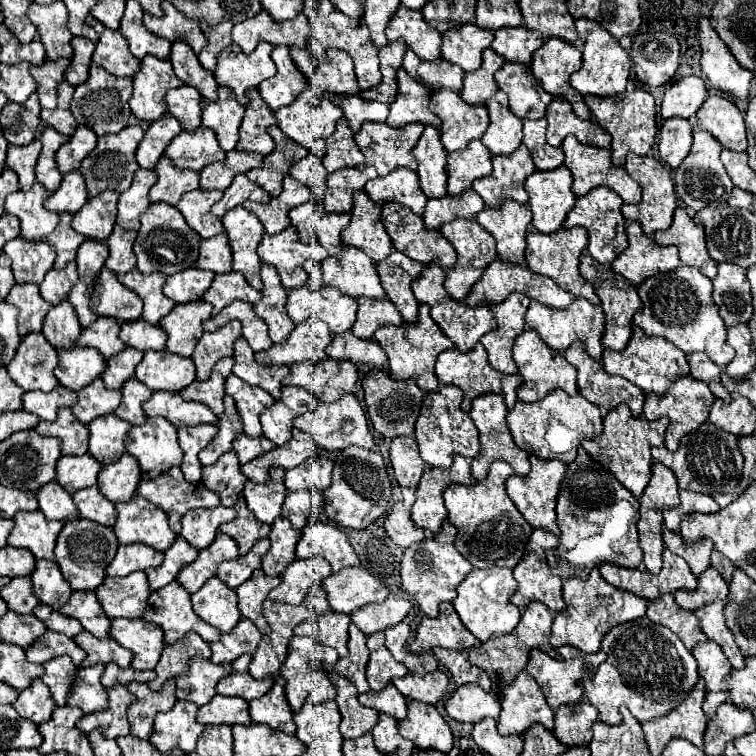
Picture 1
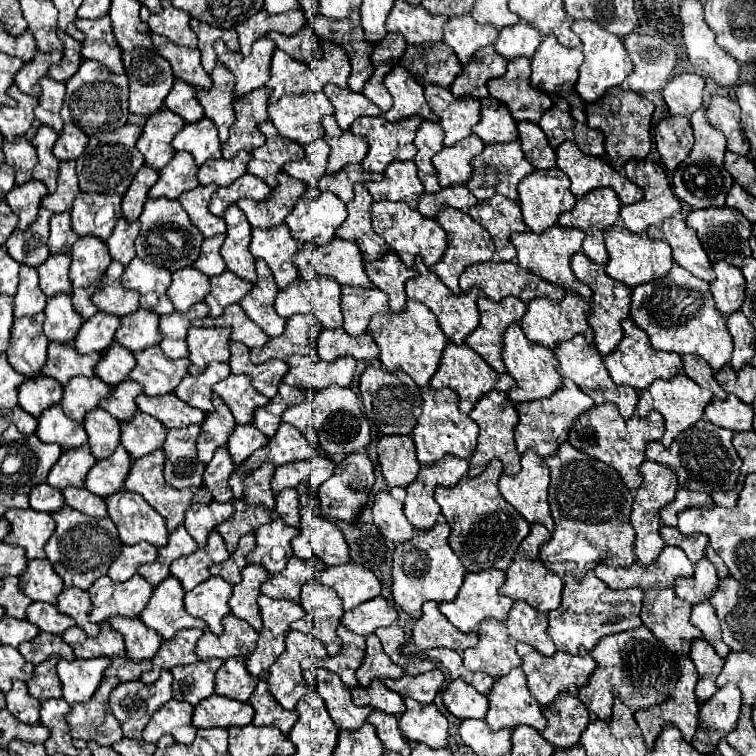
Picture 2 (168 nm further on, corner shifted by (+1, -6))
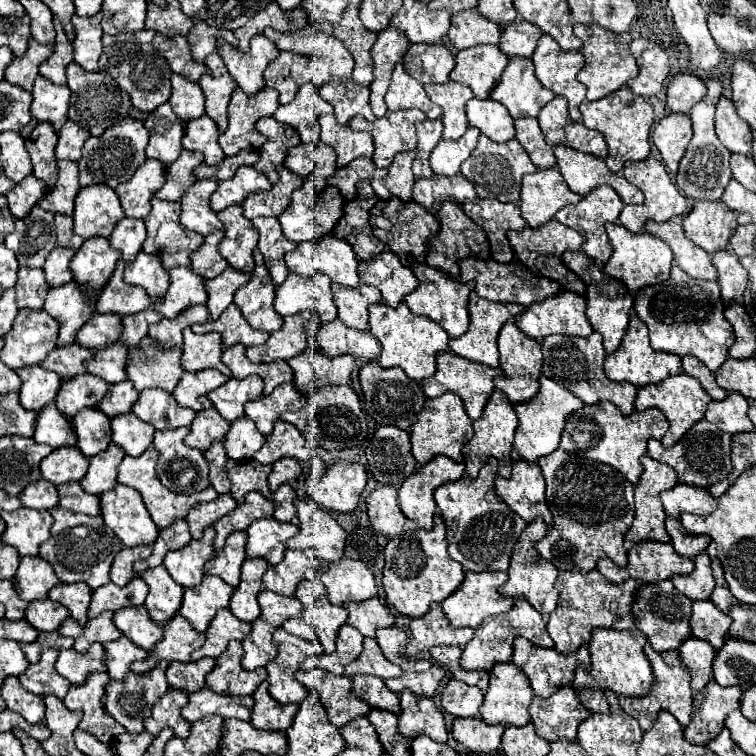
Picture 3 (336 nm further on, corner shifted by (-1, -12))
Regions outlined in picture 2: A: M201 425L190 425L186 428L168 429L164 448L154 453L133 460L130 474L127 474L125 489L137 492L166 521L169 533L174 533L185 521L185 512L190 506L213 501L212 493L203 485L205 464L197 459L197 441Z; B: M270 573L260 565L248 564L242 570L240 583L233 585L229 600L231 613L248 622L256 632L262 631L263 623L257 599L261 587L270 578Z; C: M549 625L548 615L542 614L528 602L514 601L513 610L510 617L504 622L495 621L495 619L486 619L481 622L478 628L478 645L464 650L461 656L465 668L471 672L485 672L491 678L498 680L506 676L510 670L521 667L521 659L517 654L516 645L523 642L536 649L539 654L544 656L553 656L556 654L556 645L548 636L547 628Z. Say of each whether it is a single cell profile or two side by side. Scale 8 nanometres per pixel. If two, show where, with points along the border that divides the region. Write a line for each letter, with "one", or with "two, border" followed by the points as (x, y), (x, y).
A: two, border (163, 449), (165, 454), (163, 475), (171, 485), (179, 489), (202, 485)
B: one
C: one

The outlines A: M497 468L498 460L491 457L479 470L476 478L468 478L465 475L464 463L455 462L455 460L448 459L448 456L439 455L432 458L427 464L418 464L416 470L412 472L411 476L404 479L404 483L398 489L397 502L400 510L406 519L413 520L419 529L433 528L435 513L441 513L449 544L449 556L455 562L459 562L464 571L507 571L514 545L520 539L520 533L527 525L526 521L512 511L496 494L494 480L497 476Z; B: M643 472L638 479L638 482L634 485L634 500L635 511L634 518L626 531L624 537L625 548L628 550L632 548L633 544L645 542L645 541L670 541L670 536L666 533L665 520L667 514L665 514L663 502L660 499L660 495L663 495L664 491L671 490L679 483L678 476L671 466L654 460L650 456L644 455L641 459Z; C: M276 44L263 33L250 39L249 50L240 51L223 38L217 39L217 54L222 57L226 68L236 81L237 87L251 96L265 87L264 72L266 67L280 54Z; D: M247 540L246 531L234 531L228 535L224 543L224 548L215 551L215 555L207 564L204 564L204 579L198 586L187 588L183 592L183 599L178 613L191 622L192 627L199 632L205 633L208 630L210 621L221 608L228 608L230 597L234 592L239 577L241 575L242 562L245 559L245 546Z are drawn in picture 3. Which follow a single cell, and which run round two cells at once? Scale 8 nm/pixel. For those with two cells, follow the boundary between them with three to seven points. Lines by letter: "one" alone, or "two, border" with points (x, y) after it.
A: two, border (464, 475), (458, 479), (442, 483), (433, 492), (433, 499), (438, 511)
B: one
C: one
D: two, border (205, 575), (219, 575), (234, 587)

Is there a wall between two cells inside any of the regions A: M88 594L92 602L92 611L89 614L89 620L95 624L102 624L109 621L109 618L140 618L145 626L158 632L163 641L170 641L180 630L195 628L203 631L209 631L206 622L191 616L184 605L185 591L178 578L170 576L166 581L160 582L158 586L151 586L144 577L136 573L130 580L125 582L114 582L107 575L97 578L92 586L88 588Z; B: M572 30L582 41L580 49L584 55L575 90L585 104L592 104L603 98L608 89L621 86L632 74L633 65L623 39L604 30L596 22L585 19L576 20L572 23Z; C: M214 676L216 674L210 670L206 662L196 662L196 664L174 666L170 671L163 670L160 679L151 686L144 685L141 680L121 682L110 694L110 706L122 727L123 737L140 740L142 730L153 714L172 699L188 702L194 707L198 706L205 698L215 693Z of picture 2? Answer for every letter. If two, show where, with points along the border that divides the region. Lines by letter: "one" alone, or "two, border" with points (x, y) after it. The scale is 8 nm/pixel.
A: two, border (154, 587), (149, 600), (139, 613), (139, 617)
B: one
C: two, border (168, 671), (172, 677), (171, 693), (173, 698)

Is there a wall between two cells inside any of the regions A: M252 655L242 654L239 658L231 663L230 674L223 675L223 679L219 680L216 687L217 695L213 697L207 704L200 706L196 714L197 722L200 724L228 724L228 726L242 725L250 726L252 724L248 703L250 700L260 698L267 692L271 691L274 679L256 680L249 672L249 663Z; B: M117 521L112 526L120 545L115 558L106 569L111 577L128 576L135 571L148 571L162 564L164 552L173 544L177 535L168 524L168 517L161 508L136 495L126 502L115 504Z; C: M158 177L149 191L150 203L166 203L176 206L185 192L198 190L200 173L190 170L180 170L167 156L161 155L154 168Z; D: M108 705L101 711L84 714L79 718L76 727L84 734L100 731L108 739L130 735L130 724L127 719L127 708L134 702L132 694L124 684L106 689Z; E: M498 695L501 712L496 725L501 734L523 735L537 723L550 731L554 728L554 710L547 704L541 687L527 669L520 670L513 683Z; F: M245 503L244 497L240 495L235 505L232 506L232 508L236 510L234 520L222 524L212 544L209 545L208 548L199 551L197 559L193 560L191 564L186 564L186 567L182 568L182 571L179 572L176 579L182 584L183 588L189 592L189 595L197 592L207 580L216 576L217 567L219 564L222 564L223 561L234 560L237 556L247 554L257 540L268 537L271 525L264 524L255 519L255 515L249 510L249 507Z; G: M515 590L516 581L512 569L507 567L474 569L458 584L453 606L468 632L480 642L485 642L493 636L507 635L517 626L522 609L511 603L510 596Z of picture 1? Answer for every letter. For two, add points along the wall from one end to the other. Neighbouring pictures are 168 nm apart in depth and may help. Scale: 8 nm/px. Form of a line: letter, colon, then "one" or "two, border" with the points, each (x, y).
A: two, border (217, 694), (243, 697), (248, 702)
B: two, border (120, 544), (146, 543), (163, 553)
C: one
D: one
E: one
F: two, border (219, 531), (227, 533), (234, 540), (240, 554)
G: one

